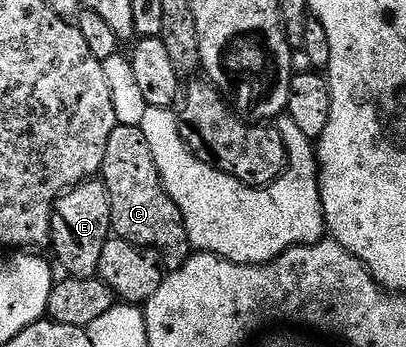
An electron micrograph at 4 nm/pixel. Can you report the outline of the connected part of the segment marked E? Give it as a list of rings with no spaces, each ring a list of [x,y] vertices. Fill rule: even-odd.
[[[82,181],[69,192],[62,193],[53,202],[51,250],[57,256],[56,264],[61,264],[66,269],[64,272],[71,277],[97,277],[99,255],[103,255],[103,247],[109,242],[112,224],[109,196],[104,181]]]

